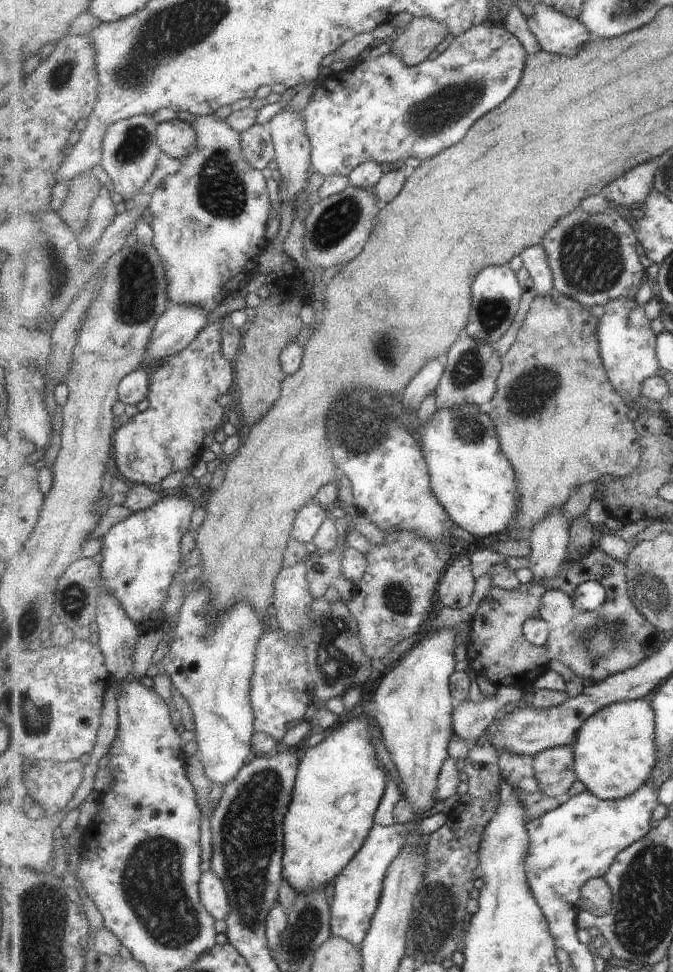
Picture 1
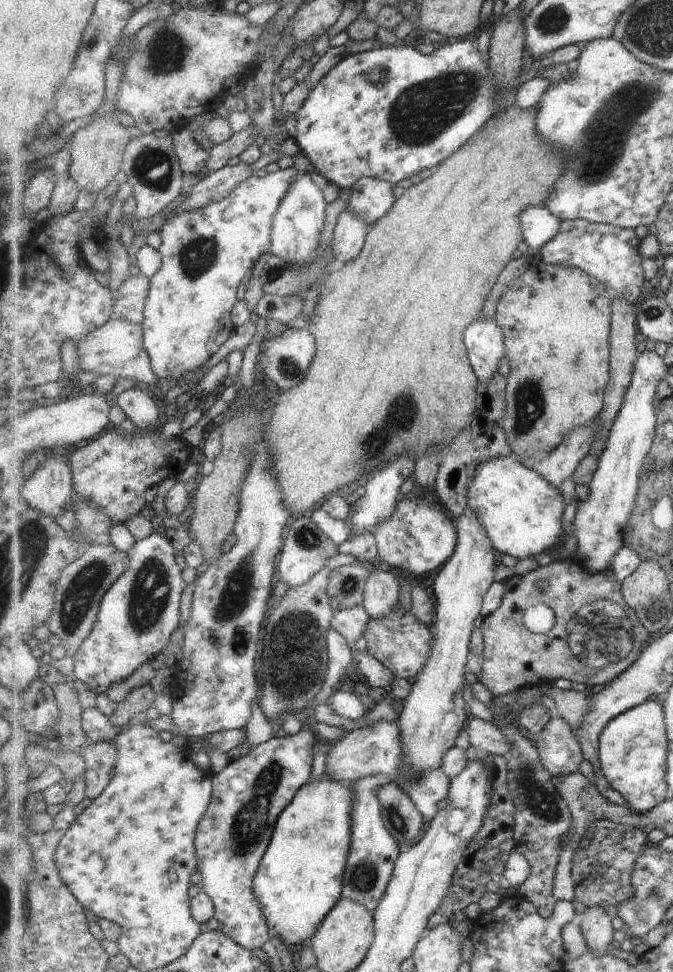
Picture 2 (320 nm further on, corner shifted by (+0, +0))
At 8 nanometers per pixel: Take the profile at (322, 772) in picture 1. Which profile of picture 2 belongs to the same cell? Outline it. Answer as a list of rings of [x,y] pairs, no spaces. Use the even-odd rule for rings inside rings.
[[[320,777],[297,791],[296,798],[279,815],[266,853],[260,862],[253,881],[256,892],[272,938],[277,937],[284,943],[298,947],[308,944],[316,935],[328,914],[341,900],[344,890],[345,867],[352,843],[352,800],[354,794],[347,783],[331,781]]]

